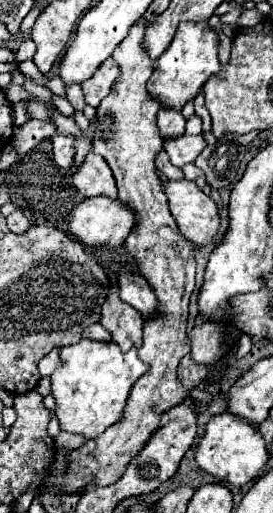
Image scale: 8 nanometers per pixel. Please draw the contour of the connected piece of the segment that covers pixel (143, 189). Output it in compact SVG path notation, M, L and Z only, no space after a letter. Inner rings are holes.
M135 23L135 27L131 27L129 35L119 43L113 53L113 59L119 63L121 73L111 93L99 105L99 123L95 129L93 151L101 155L111 167L119 189L119 201L137 215L135 225L125 241L125 249L133 257L139 273L147 279L159 301L159 309L153 313L153 317L149 315L145 319L143 347L139 349L139 359L151 369L135 383L135 389L131 389L123 421L107 429L107 433L103 433L99 441L85 441L79 449L67 455L69 465L65 469L65 477L59 483L59 493L63 495L83 493L85 487L91 483L99 487L115 483L125 473L129 461L143 449L143 445L159 427L161 413L183 403L185 399L204 403L213 399L205 390L187 390L183 389L183 385L179 393L177 367L179 361L191 351L185 329L189 315L189 297L195 289L195 257L193 243L179 233L179 227L169 213L167 197L161 189L161 179L155 169L155 157L163 149L163 139L159 137L157 129L159 103L155 103L155 99L149 97L145 89L153 73L151 59L141 47L145 29L145 23Z

